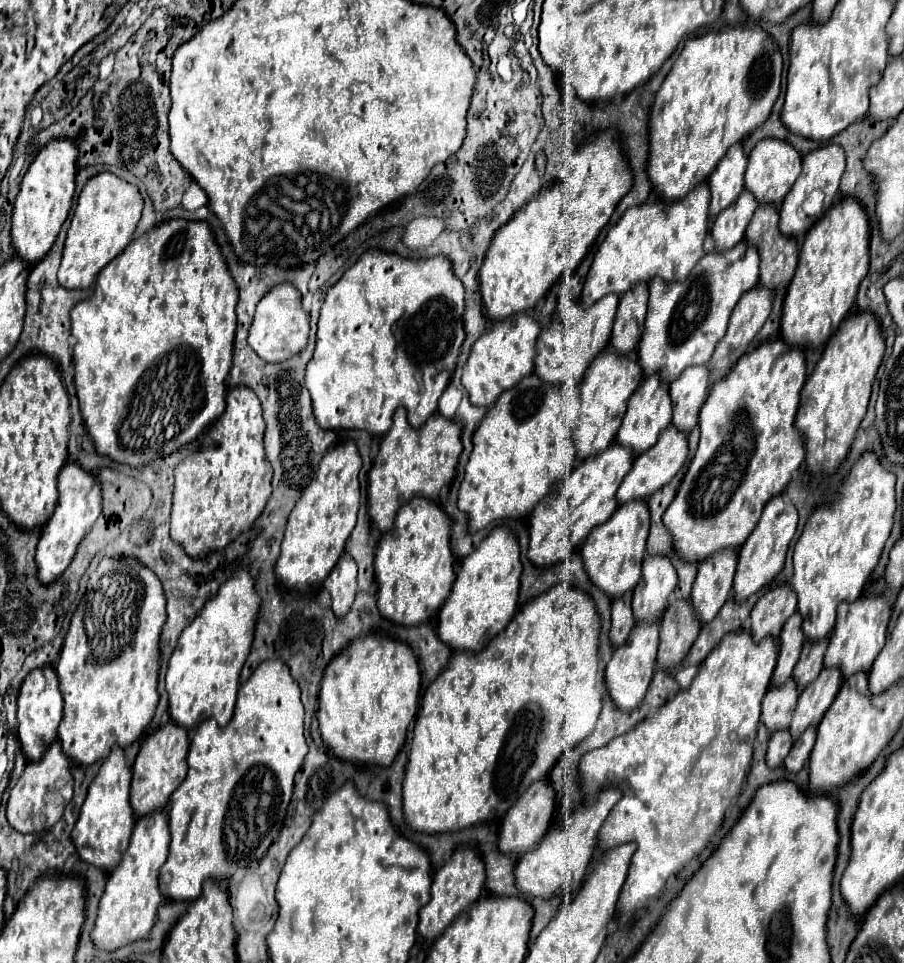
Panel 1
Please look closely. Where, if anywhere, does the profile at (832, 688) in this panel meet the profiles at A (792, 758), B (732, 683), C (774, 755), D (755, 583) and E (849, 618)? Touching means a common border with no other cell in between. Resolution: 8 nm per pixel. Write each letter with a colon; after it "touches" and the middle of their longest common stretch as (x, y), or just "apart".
A: touches (804, 730)
B: apart
C: touches (790, 735)
D: apart
E: touches (837, 668)

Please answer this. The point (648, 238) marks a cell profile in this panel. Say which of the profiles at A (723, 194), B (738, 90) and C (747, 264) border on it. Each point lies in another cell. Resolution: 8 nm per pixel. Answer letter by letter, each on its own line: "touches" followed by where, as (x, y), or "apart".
A: touches (709, 200)
B: touches (683, 197)
C: touches (676, 280)

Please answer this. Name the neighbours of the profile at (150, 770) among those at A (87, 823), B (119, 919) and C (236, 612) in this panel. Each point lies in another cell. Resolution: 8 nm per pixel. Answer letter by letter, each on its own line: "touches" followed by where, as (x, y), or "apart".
A: touches (129, 792)
B: touches (148, 813)
C: touches (180, 725)

